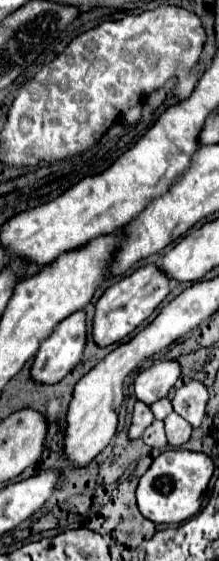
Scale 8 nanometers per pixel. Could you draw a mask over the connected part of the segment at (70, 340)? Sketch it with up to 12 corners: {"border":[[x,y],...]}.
{"border":[[75,311],[41,343],[31,377],[61,381],[87,347],[87,313]]}

